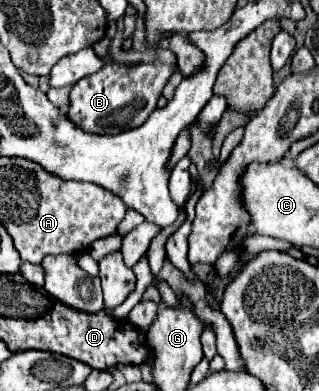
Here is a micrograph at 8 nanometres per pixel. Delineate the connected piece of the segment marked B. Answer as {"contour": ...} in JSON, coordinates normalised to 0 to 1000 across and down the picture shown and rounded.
{"contour":[[[502,128],[502,143],[508,148],[495,164],[357,164],[351,143],[332,138],[320,148],[326,169],[307,184],[263,194],[226,220],[219,281],[207,292],[213,307],[251,322],[263,338],[295,343],[370,343],[445,322],[489,276],[508,225],[533,199],[539,164],[552,164],[552,148],[533,128]]]}

